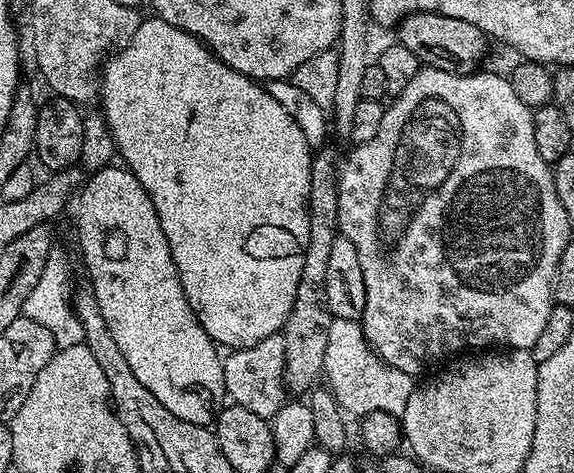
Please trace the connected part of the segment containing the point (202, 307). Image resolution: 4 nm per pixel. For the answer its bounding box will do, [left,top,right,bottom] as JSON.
[99,17,311,349]

